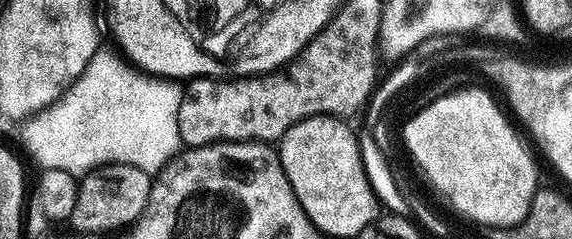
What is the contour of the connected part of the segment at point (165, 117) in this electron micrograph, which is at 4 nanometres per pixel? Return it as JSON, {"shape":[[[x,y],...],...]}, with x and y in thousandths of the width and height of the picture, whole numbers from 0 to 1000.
{"shape":[[[171,209],[170,234],[112,397],[42,502],[44,536],[37,565],[44,577],[44,615],[58,644],[59,674],[72,682],[73,703],[110,707],[110,724],[140,741],[185,682],[213,682],[273,724],[318,628],[320,603],[313,573],[318,351],[255,305],[213,243],[203,209],[184,209]]]}

